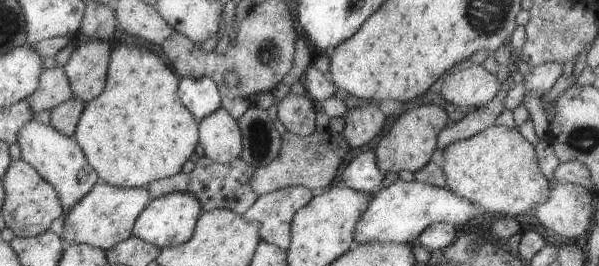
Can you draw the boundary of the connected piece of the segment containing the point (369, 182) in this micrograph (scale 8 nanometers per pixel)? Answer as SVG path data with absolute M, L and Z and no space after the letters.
M368 149L356 155L346 163L340 173L341 183L350 189L364 192L370 196L370 191L381 185L385 173L377 168L373 150Z

